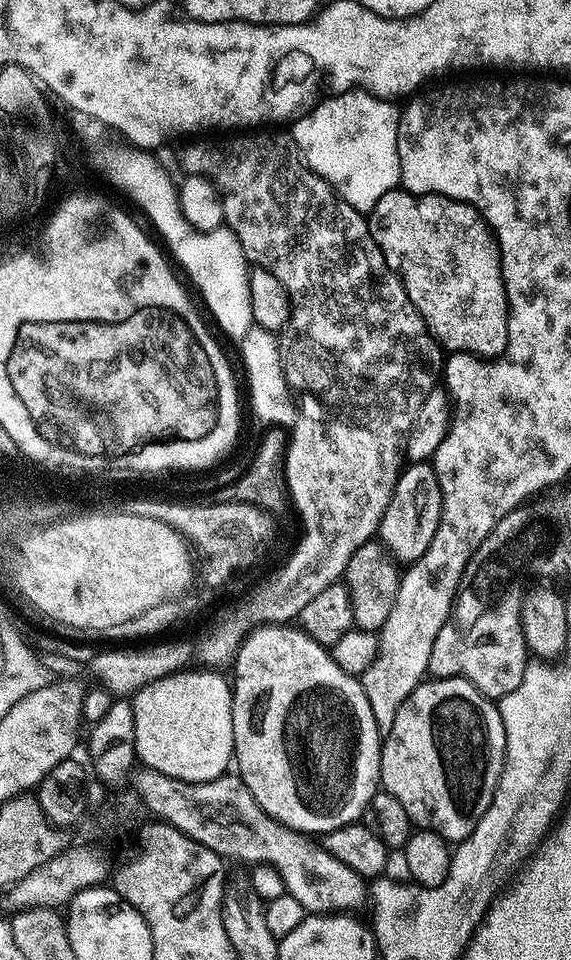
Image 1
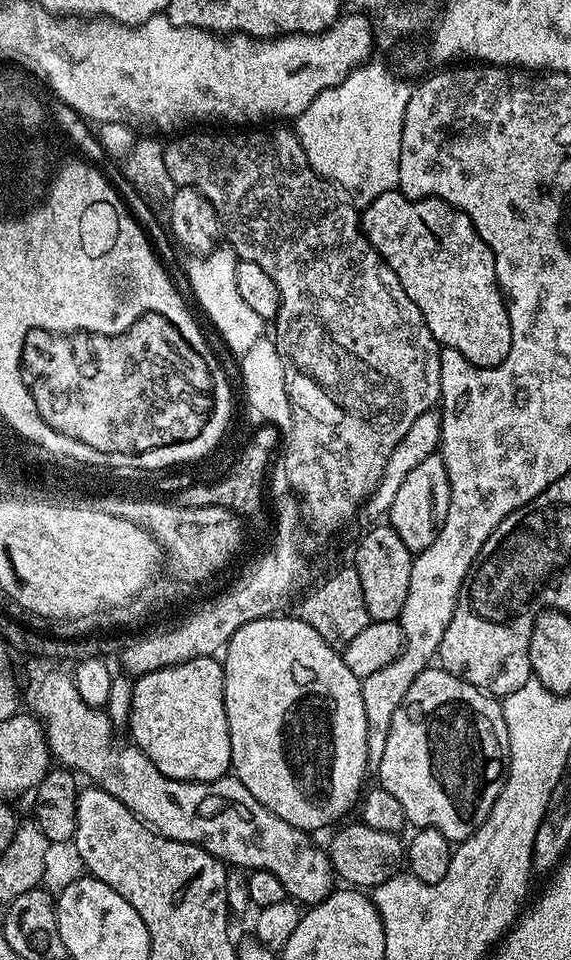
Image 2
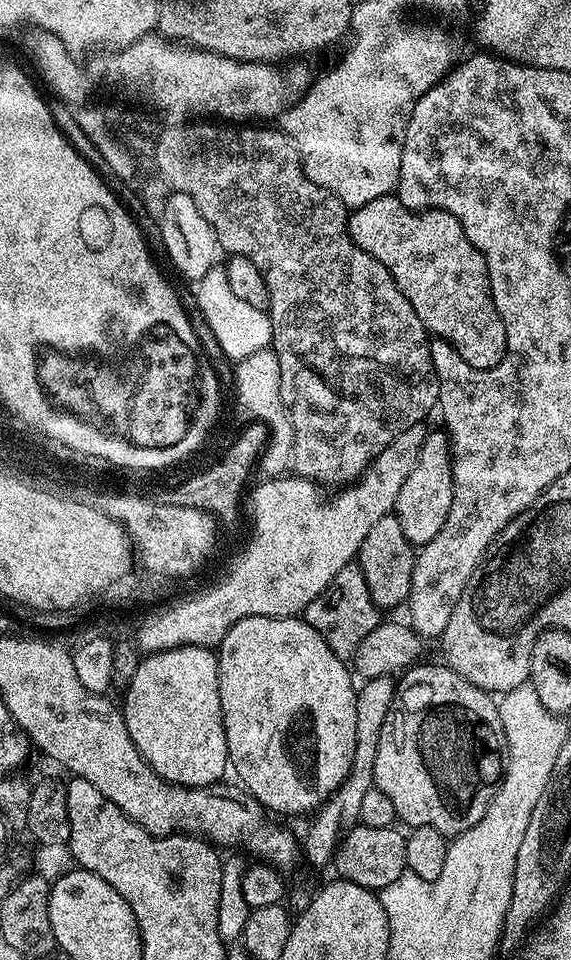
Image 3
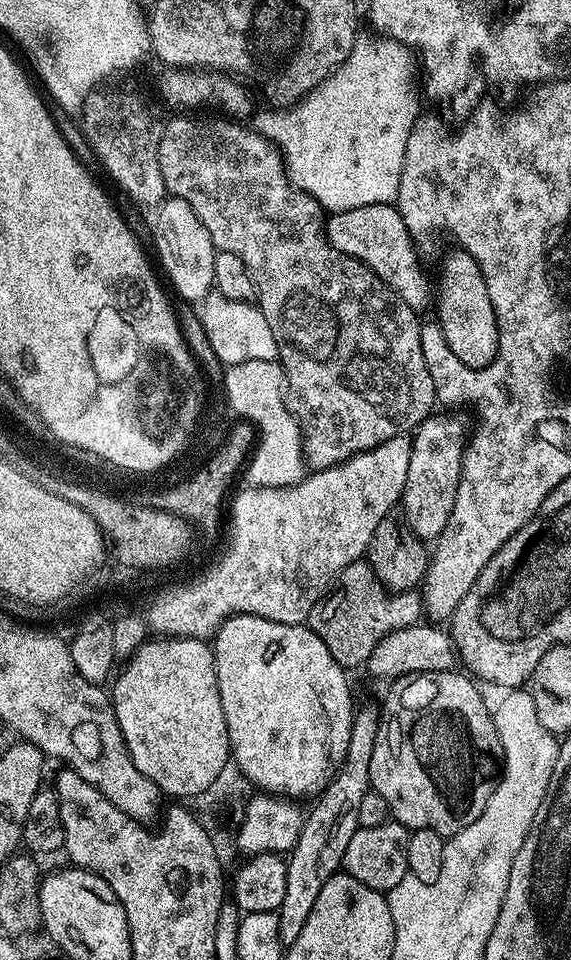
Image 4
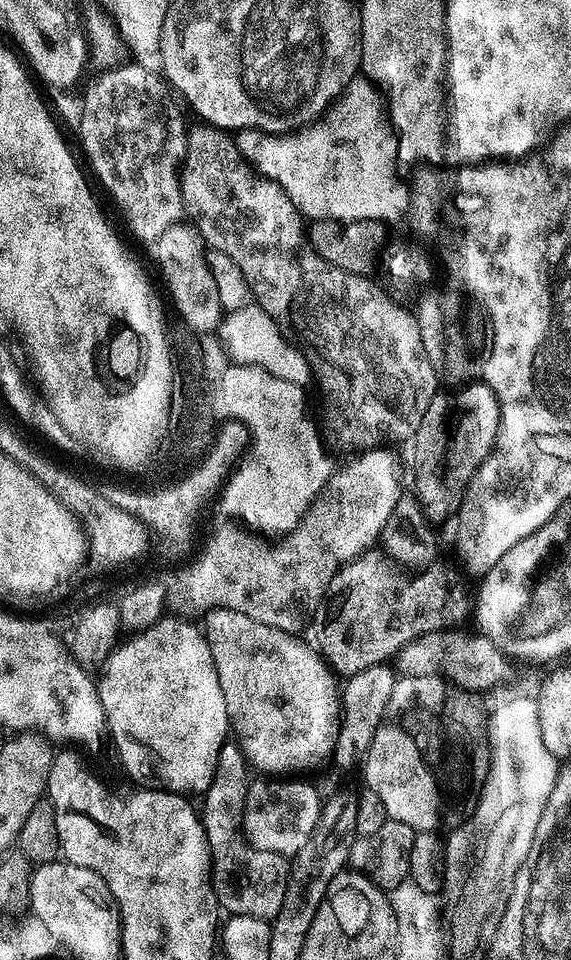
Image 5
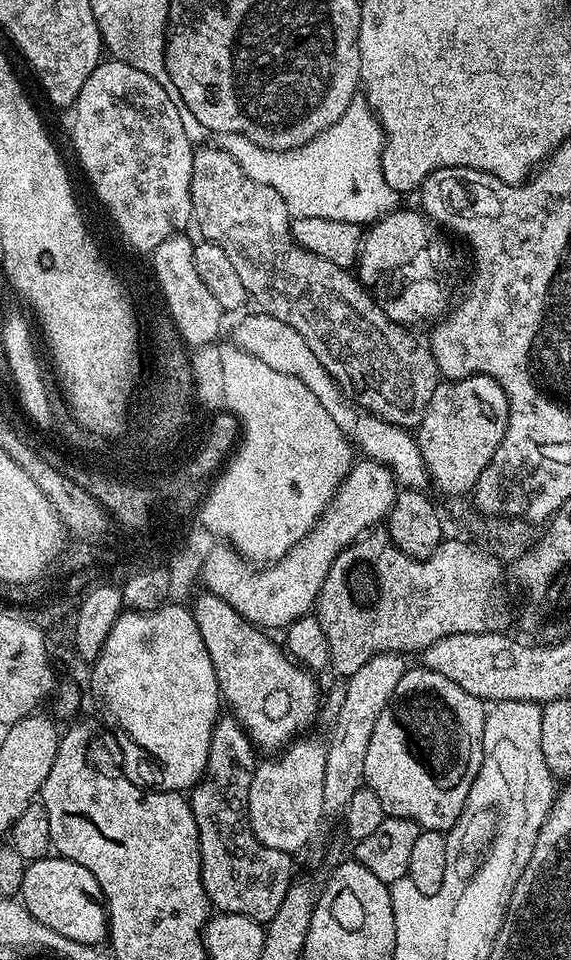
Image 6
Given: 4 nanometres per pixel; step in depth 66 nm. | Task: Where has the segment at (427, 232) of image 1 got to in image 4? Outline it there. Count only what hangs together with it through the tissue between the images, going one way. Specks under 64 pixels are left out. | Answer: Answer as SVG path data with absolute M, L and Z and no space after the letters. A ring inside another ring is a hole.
M375 204L374 206L362 206L354 210L338 212L327 217L324 233L328 236L328 243L342 254L346 254L355 260L361 260L364 265L378 278L382 278L389 286L395 288L396 293L411 308L423 310L428 304L428 280L420 269L420 260L416 257L417 245L408 233L406 222L402 222L402 214L392 204ZM455 250L444 260L444 269L440 272L440 293L436 296L436 316L440 319L440 332L443 343L447 344L448 349L462 362L471 368L485 368L494 362L498 354L500 345L500 331L498 322L494 314L494 306L490 302L490 294L486 290L486 278L482 278L482 270L474 258L463 250Z

